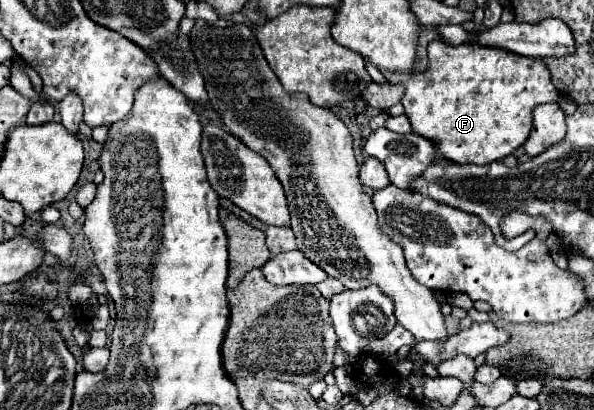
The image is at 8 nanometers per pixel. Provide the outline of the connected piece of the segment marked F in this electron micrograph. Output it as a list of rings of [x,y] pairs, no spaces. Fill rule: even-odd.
[[[434,39],[428,45],[428,67],[422,73],[406,75],[405,73],[382,71],[386,80],[404,87],[402,105],[412,123],[412,131],[438,143],[440,153],[454,163],[474,163],[488,165],[500,161],[514,153],[530,135],[532,129],[532,109],[540,103],[554,103],[560,97],[560,91],[552,83],[550,69],[542,59],[522,57],[506,49],[484,47],[476,41],[460,43],[458,47]]]

